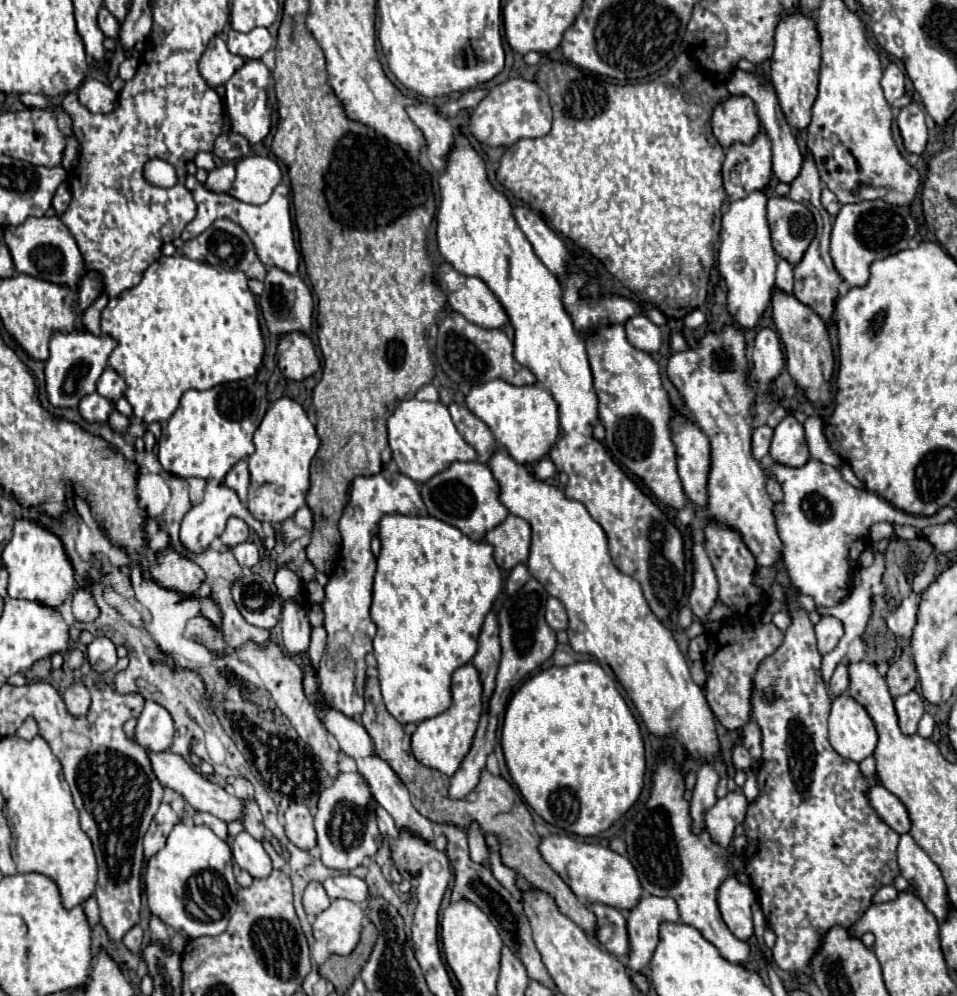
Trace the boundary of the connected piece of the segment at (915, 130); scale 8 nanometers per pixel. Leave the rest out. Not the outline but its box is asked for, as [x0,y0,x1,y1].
[897,104,927,154]

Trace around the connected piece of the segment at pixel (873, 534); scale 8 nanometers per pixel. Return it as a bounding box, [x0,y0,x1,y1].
[869,522,893,542]

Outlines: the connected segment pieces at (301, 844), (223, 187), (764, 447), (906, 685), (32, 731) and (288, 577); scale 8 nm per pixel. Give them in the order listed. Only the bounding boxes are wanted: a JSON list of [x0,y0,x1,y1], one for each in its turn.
[[285,804,317,850],[205,162,235,192],[753,426,773,460],[885,648,919,698],[15,720,37,740],[275,568,305,604]]

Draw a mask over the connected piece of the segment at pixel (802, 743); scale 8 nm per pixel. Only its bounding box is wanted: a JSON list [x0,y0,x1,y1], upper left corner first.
[743,596,899,972]

